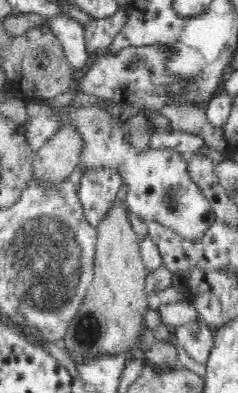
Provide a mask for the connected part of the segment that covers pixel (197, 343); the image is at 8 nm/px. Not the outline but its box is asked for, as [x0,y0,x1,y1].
[172,320,214,365]

